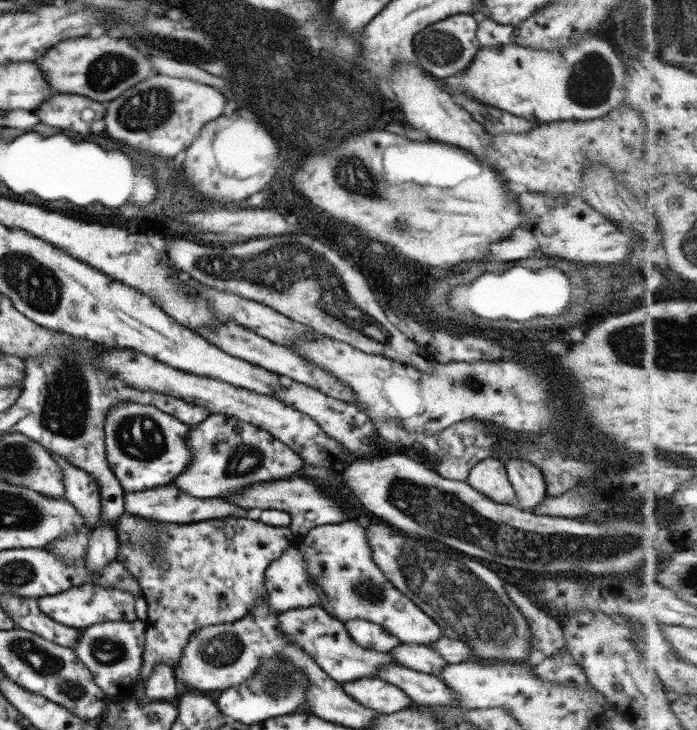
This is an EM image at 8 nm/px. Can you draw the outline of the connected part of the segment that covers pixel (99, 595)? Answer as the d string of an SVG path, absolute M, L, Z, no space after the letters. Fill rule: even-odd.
M83 584L77 590L69 588L57 596L43 596L37 600L36 604L43 614L47 614L49 619L53 618L58 624L74 629L83 629L101 622L122 621L129 623L135 621L133 598L133 595L117 588L101 588L97 585Z

